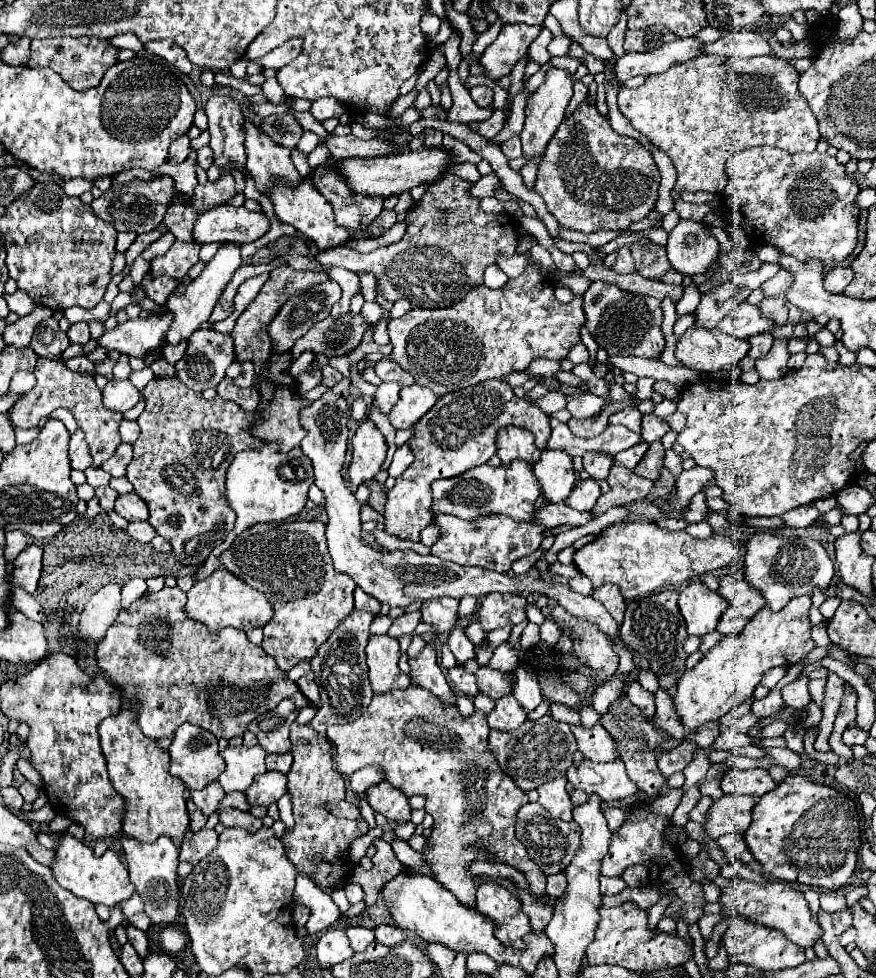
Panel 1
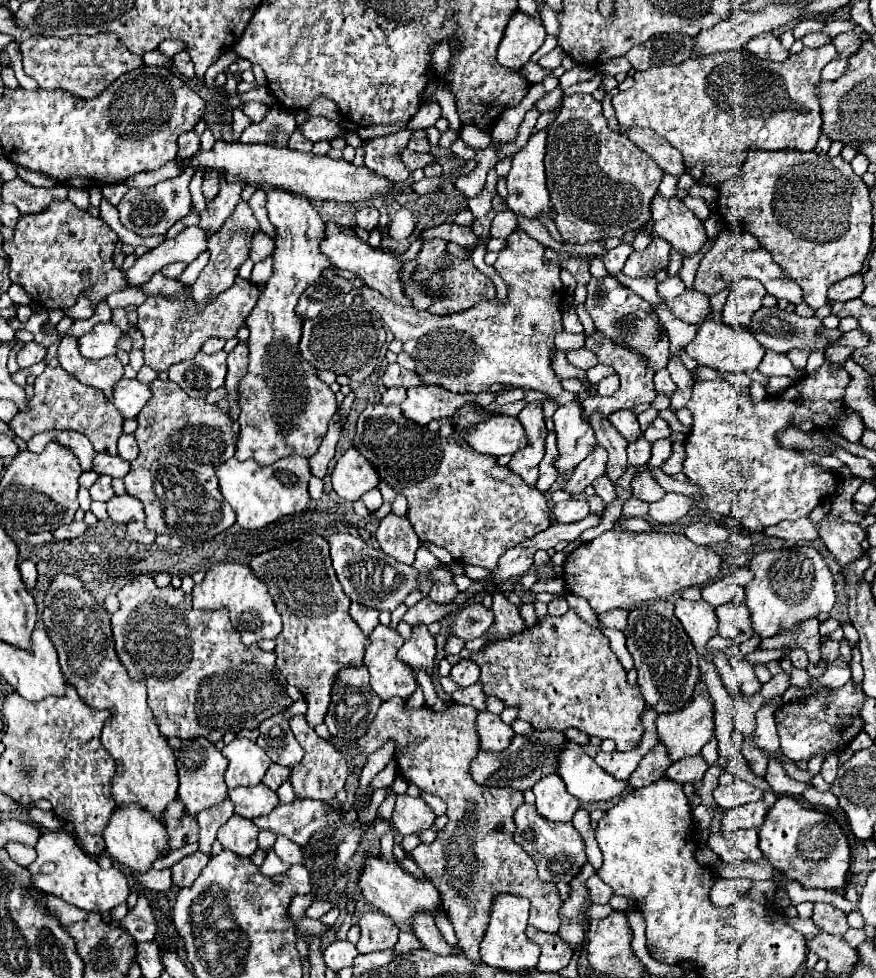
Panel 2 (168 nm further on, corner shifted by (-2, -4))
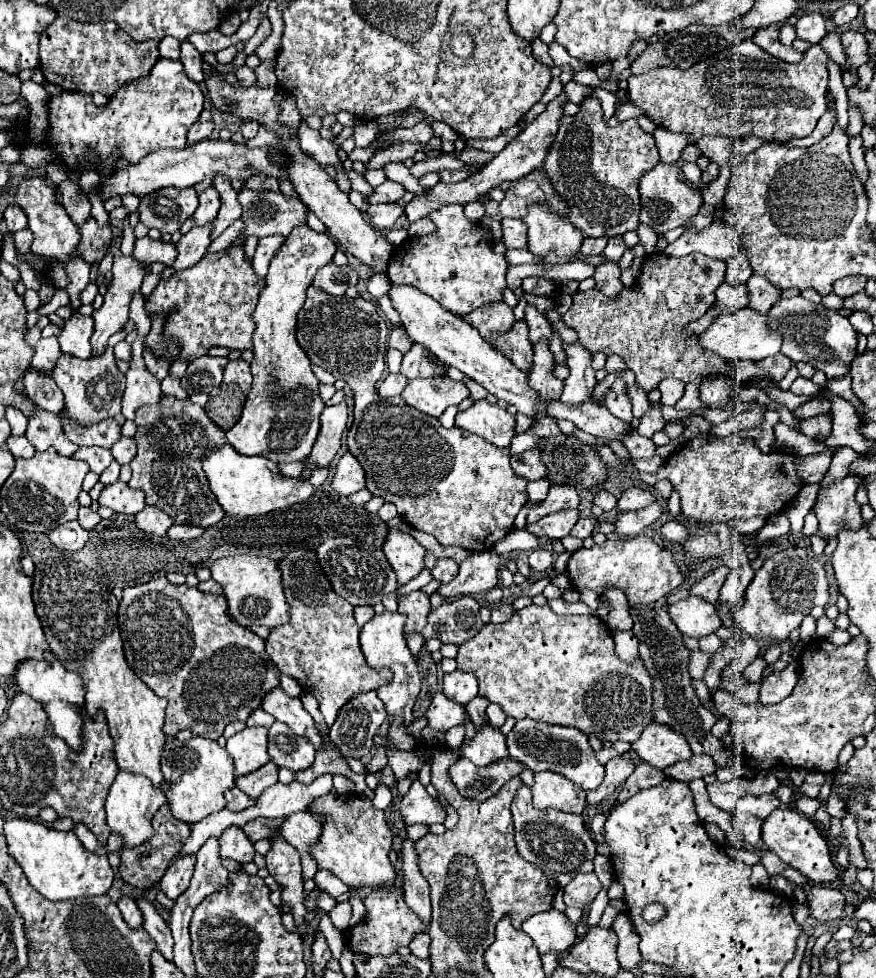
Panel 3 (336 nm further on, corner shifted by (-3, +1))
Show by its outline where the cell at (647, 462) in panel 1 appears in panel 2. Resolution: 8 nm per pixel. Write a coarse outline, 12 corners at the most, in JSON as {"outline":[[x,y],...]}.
{"outline":[[650,468],[634,474],[634,498],[656,502],[666,494]]}

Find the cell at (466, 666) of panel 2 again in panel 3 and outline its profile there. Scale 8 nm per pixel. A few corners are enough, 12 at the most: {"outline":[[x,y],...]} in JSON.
{"outline":[[447,673],[443,693],[465,707],[477,695],[475,675]]}

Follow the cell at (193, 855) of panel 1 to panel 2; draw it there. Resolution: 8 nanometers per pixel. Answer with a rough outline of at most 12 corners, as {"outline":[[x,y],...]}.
{"outline":[[206,852],[182,858],[172,866],[174,884],[190,886],[208,864]]}

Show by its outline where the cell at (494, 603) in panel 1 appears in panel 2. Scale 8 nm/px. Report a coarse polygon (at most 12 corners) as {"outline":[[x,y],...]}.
{"outline":[[468,604],[458,612],[450,634],[462,640],[480,638],[494,624],[484,604]]}

